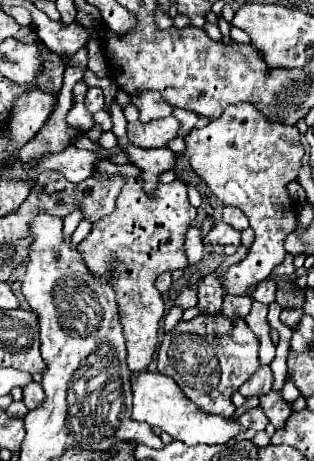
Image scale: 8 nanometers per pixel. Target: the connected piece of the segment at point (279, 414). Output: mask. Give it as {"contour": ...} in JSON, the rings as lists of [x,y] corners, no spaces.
{"contour":[[[274,390],[260,396],[260,408],[264,410],[266,418],[270,420],[270,424],[272,424],[276,430],[284,428],[288,416],[292,414],[292,406],[282,400],[282,394],[280,394],[280,392],[274,392]]]}

